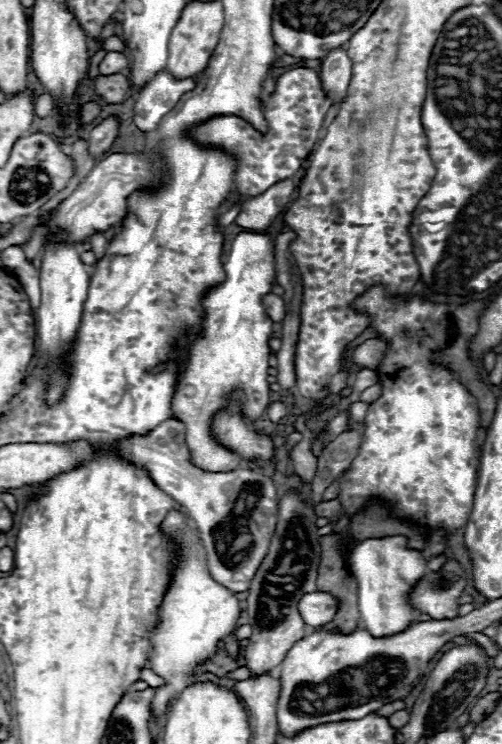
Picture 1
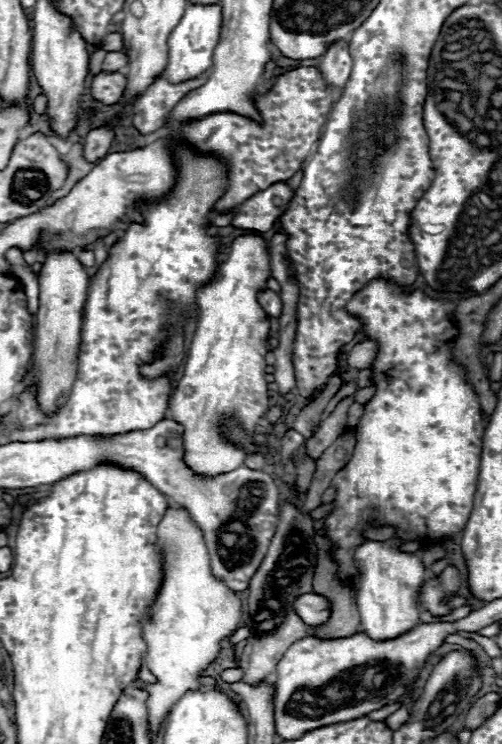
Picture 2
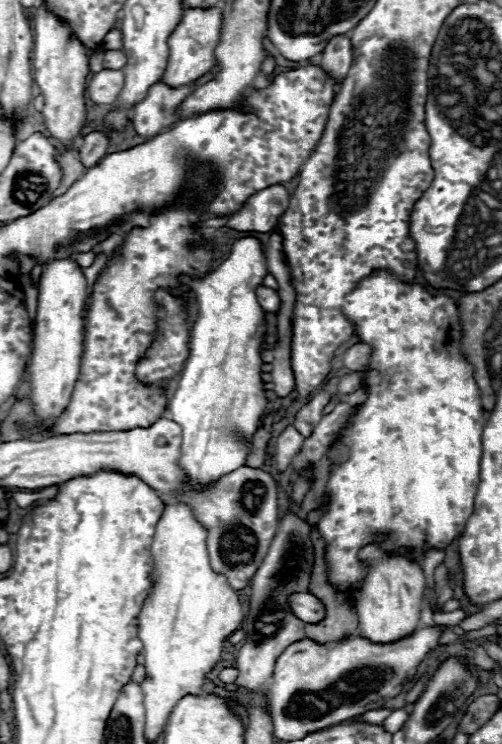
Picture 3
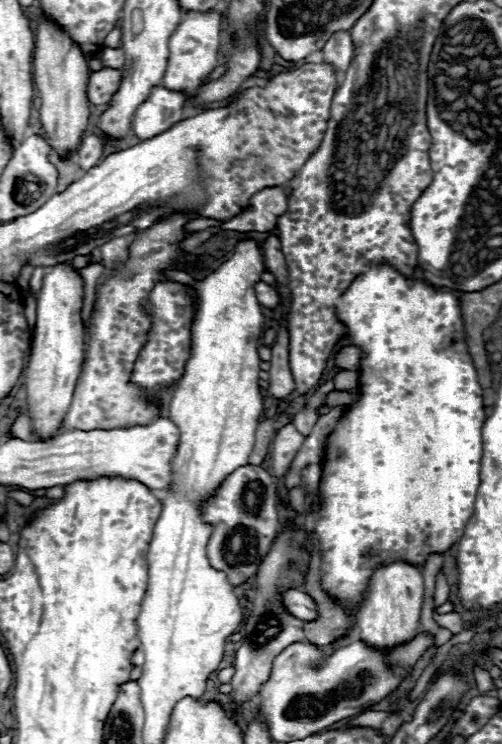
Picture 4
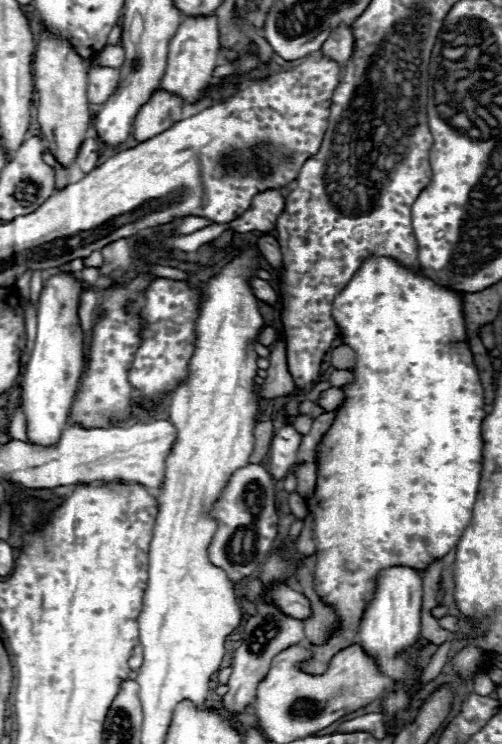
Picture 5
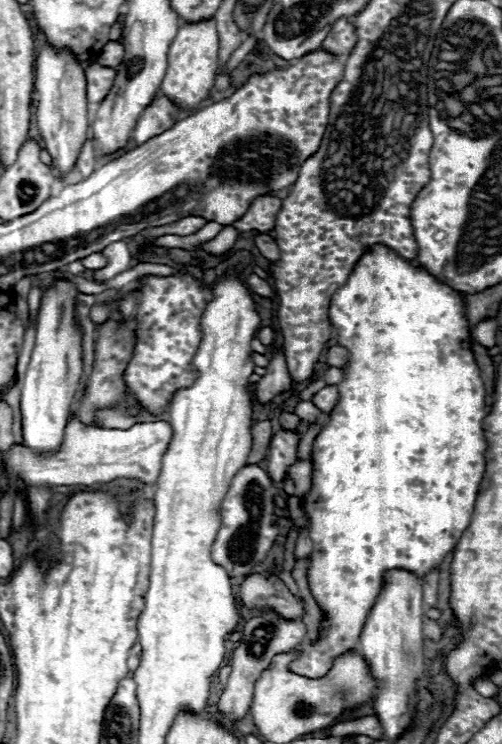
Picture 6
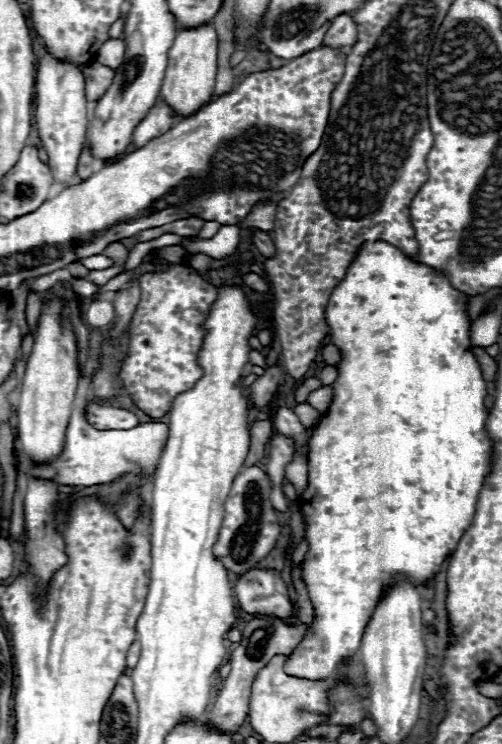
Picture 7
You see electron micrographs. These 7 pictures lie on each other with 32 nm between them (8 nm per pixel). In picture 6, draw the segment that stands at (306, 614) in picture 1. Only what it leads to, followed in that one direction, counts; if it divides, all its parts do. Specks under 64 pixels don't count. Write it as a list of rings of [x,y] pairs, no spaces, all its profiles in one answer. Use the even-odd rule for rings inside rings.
[[[246,576],[240,584],[240,600],[248,608],[272,608],[284,618],[300,620],[304,616],[304,600],[294,596],[276,576]]]

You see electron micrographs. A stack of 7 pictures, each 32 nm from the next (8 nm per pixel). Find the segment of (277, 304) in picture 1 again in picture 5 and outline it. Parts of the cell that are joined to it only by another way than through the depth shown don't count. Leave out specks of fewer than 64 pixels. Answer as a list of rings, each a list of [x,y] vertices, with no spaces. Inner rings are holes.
[[[260,278],[252,280],[252,290],[254,290],[254,294],[256,294],[258,300],[262,300],[262,302],[266,302],[270,306],[274,306],[278,302],[278,292],[268,282],[264,282]]]

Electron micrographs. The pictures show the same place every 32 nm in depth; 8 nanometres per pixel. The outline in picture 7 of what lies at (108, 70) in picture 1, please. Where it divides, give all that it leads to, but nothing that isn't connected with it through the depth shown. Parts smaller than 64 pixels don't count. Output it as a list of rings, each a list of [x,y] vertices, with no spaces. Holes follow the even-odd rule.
[[[110,38],[100,46],[96,60],[108,68],[118,68],[124,60],[124,48],[126,48],[126,44],[122,38],[116,38],[116,40]]]

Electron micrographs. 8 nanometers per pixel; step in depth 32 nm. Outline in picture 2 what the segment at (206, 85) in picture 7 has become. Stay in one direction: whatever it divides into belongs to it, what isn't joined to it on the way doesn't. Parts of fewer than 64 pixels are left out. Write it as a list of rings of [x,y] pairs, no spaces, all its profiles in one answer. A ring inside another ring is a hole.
[[[188,4],[182,20],[176,24],[168,38],[168,66],[164,70],[166,78],[174,84],[198,78],[212,66],[212,52],[220,40],[222,30],[222,6],[220,4]]]

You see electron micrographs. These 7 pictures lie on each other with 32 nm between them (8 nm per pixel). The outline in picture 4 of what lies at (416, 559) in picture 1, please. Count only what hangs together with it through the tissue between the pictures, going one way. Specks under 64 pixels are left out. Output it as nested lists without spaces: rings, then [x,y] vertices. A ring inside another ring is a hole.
[[[390,562],[388,566],[378,566],[368,580],[368,590],[362,598],[358,610],[358,638],[376,648],[394,648],[406,640],[412,640],[420,630],[420,608],[424,602],[424,576],[418,566],[408,562]]]

